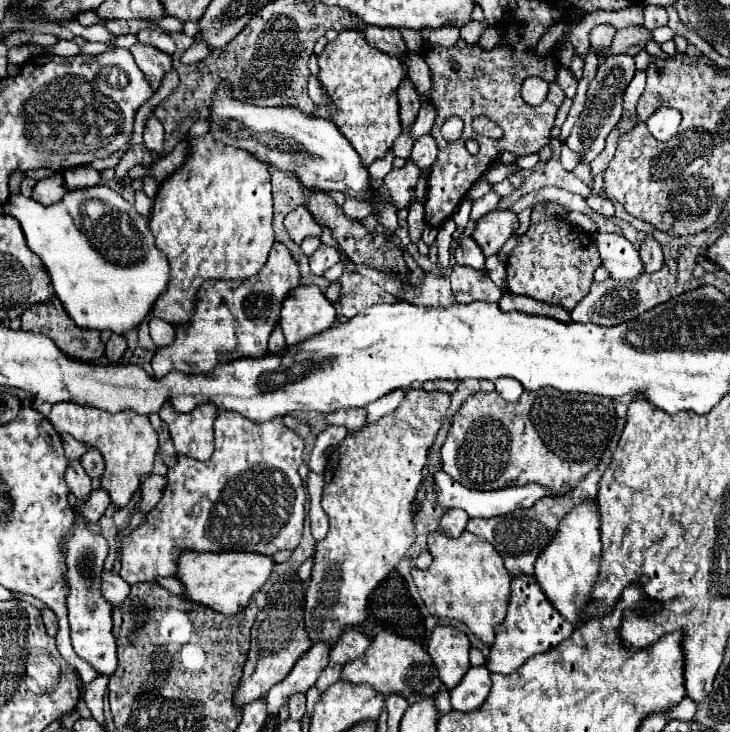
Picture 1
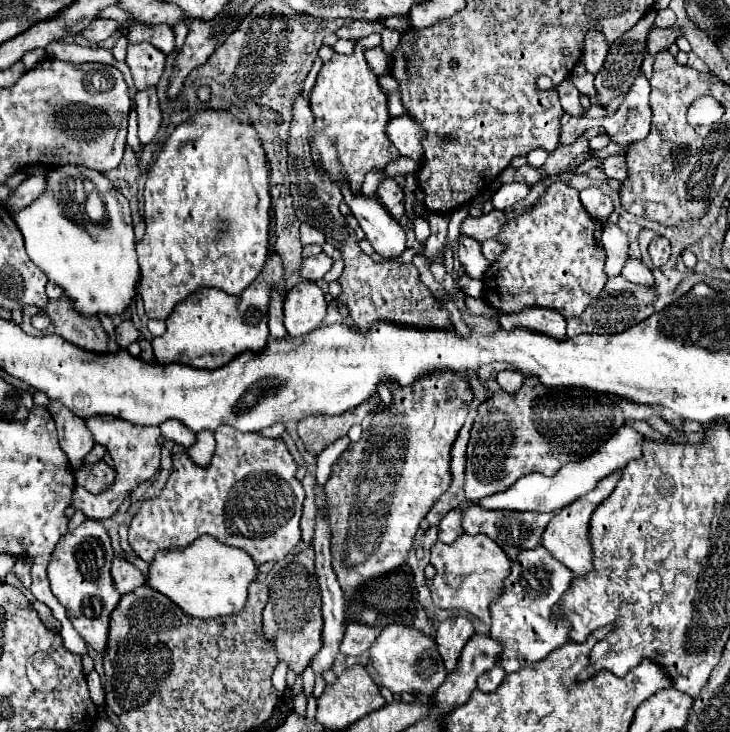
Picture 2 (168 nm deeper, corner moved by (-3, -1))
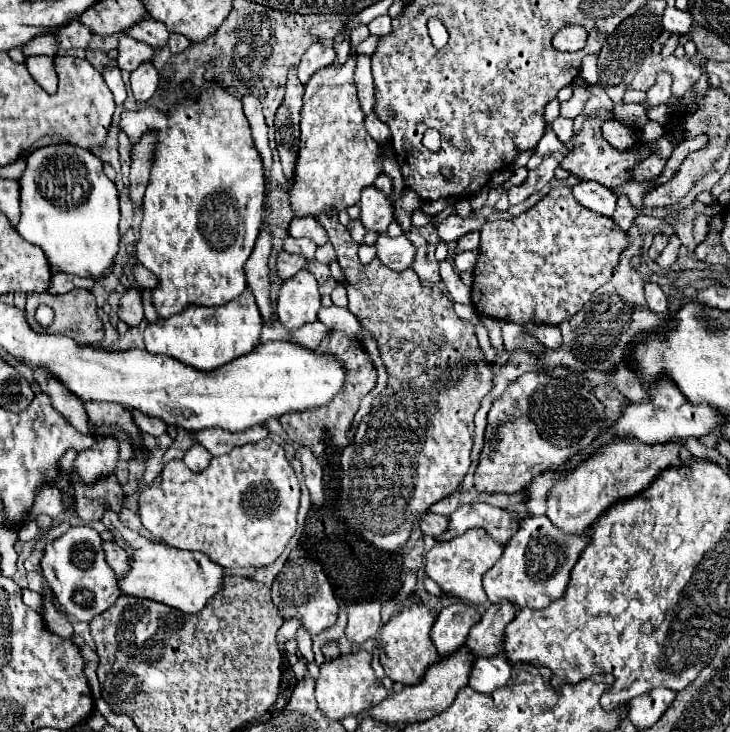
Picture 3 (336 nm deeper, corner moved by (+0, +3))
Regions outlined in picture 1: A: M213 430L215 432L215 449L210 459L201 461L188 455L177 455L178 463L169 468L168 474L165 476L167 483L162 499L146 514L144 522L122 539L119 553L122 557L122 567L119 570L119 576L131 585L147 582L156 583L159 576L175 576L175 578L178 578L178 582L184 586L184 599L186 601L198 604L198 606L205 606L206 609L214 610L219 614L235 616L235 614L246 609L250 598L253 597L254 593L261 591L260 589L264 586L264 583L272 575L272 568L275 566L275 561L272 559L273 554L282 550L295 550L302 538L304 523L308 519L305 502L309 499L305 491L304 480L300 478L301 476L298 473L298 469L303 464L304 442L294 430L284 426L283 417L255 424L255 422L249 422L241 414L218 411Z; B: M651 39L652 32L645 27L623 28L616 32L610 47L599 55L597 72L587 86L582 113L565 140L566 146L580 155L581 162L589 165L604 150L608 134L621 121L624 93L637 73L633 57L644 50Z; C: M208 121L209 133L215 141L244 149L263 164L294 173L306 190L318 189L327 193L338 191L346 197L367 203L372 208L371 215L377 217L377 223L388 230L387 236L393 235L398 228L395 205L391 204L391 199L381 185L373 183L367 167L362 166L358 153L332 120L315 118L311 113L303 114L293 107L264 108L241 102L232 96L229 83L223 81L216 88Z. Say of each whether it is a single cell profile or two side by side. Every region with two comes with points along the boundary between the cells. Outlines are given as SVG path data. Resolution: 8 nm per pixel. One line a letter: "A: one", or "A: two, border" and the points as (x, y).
A: two, border (271, 557), (263, 553), (245, 550), (198, 552), (188, 549), (177, 558), (175, 575)
B: two, border (632, 57), (625, 52), (610, 53), (599, 61)
C: one

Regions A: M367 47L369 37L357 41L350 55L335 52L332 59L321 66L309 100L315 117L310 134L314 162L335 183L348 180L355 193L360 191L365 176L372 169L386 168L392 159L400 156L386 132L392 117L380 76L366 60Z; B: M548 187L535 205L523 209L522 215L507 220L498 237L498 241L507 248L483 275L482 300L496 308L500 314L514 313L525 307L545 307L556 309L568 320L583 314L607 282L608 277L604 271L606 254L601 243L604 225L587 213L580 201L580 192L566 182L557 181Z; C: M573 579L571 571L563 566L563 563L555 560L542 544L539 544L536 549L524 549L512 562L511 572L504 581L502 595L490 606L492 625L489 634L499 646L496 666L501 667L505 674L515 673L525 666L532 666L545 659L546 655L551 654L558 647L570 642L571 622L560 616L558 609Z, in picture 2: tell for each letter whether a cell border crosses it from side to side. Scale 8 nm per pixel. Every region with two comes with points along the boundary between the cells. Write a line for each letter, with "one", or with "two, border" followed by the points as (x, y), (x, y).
A: one
B: one
C: one

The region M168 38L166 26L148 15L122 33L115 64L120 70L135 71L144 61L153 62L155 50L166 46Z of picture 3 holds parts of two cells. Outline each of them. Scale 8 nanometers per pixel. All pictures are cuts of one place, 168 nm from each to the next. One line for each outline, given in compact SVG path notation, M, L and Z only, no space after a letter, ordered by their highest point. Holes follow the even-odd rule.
M149 15L130 27L124 34L133 37L136 41L147 43L155 49L166 46L169 38L166 26L163 26L163 23L156 21Z
M122 33L117 45L118 58L115 60L115 64L120 70L135 71L140 63L154 61L155 50L147 43L136 41L133 37Z

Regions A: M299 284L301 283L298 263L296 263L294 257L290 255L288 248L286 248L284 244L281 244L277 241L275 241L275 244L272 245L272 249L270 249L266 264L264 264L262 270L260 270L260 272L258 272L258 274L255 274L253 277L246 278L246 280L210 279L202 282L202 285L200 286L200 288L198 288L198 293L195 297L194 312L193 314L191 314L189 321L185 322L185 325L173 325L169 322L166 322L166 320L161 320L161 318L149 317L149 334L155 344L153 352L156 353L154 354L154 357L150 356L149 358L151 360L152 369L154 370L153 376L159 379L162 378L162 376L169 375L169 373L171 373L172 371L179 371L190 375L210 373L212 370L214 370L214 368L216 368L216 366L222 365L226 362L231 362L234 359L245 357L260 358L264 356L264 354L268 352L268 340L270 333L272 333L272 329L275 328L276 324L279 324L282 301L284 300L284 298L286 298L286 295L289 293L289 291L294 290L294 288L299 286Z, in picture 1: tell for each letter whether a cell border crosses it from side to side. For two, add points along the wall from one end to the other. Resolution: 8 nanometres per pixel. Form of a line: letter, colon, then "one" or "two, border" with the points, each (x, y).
A: two, border (175, 325), (173, 339), (167, 345), (155, 347)

